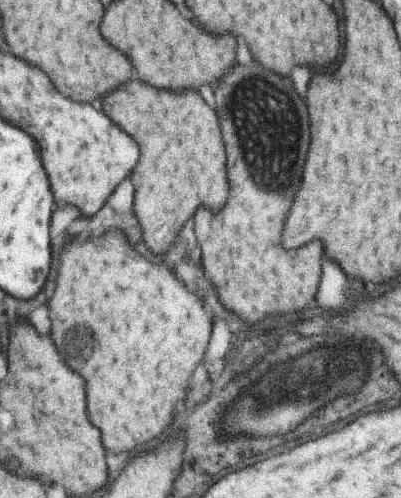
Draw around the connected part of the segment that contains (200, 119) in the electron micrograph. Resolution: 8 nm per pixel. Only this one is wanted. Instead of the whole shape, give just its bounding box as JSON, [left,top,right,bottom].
[101,82,229,254]

